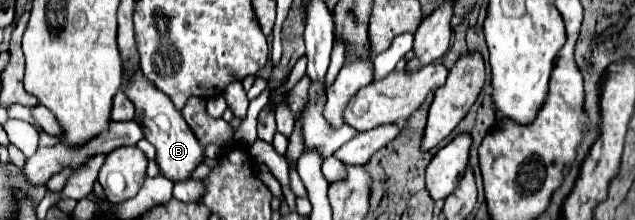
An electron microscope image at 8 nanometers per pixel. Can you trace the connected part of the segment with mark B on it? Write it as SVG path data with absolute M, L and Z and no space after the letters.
M135 74L135 82L131 82L131 86L127 86L125 90L127 98L135 104L135 118L137 122L143 126L143 132L145 132L145 138L155 146L157 150L157 156L155 156L155 162L159 166L159 172L161 176L165 176L167 180L171 182L183 182L183 180L189 180L193 170L203 162L203 146L199 144L199 140L195 138L195 134L191 132L191 128L187 126L187 122L183 120L181 112L171 108L171 100L155 90L141 74Z

